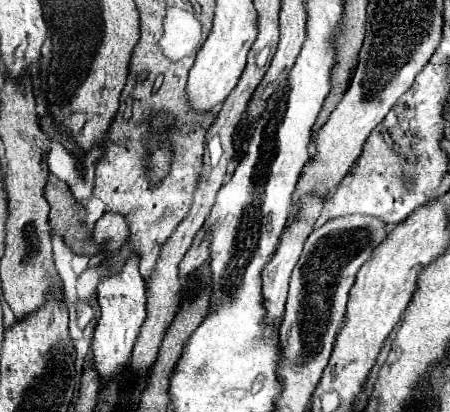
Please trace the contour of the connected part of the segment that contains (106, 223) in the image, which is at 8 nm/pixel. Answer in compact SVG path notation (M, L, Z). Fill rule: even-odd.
M107 212L97 220L91 236L93 236L95 244L103 244L103 252L117 250L129 236L127 222L123 216Z

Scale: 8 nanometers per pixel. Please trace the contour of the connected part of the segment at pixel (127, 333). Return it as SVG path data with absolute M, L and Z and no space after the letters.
M131 252L119 272L111 272L97 286L101 316L93 336L93 362L103 382L111 380L129 362L139 328L145 320L145 280L139 274L139 254Z

